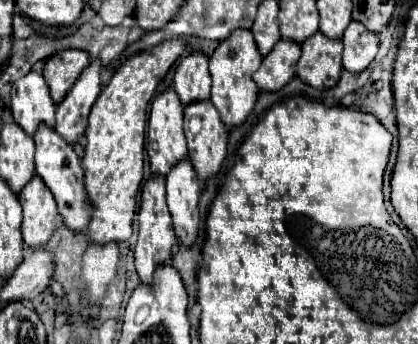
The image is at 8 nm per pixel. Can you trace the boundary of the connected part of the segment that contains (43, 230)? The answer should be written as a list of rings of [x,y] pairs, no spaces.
[[[34,174],[34,180],[30,180],[26,188],[22,188],[18,200],[24,210],[22,218],[24,244],[30,248],[46,244],[54,230],[54,216],[58,214],[52,192],[42,184],[42,178]]]

